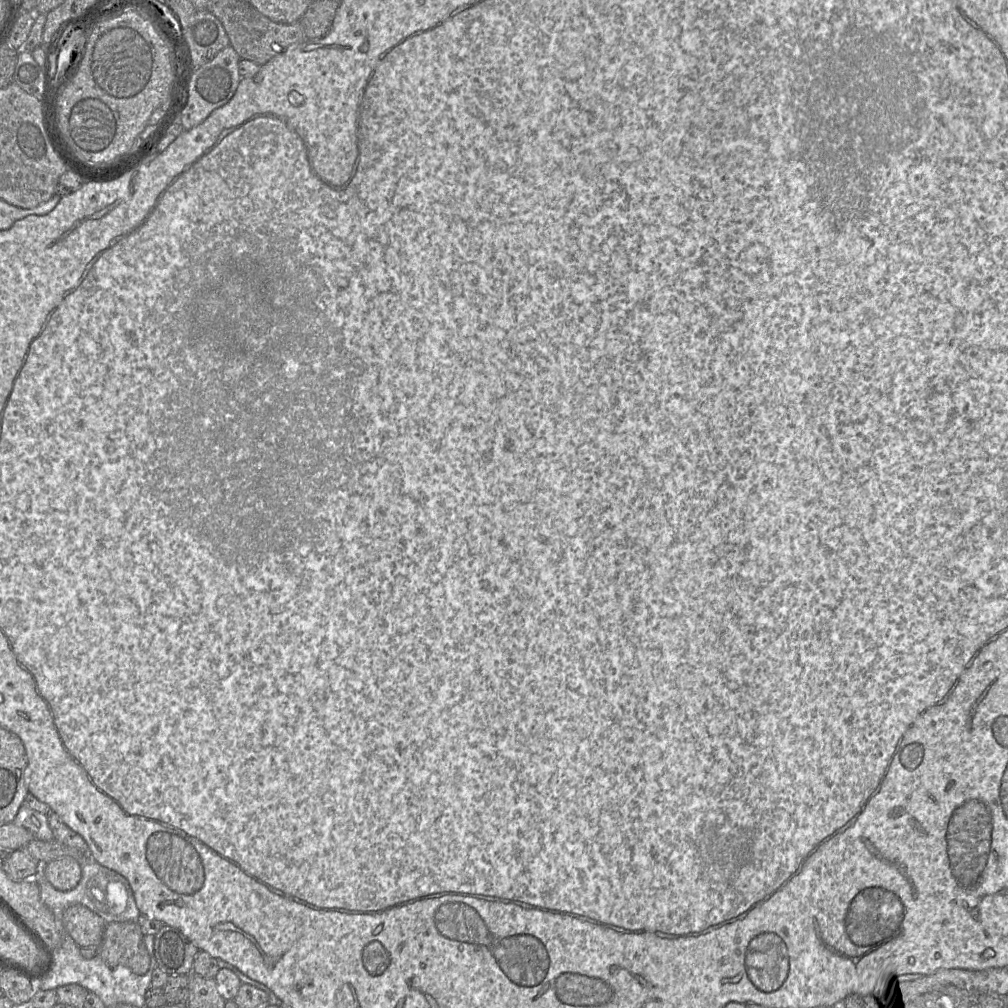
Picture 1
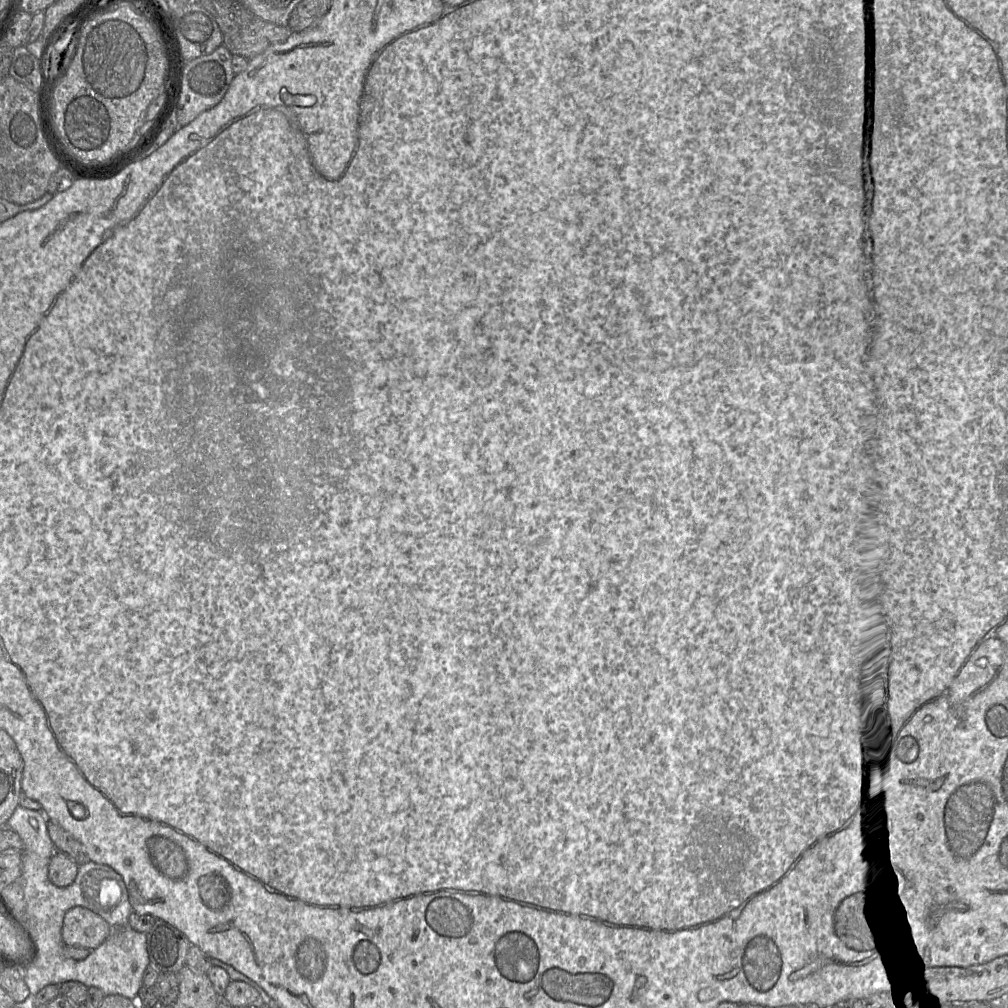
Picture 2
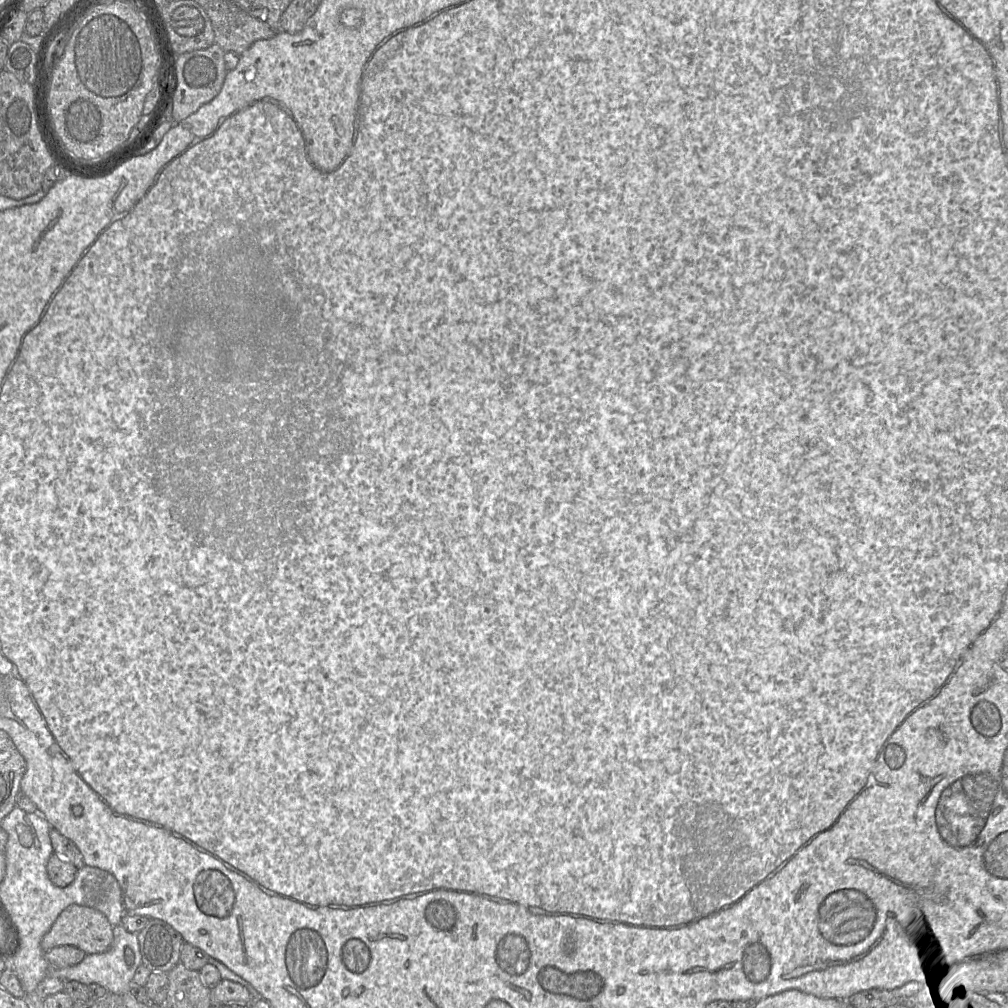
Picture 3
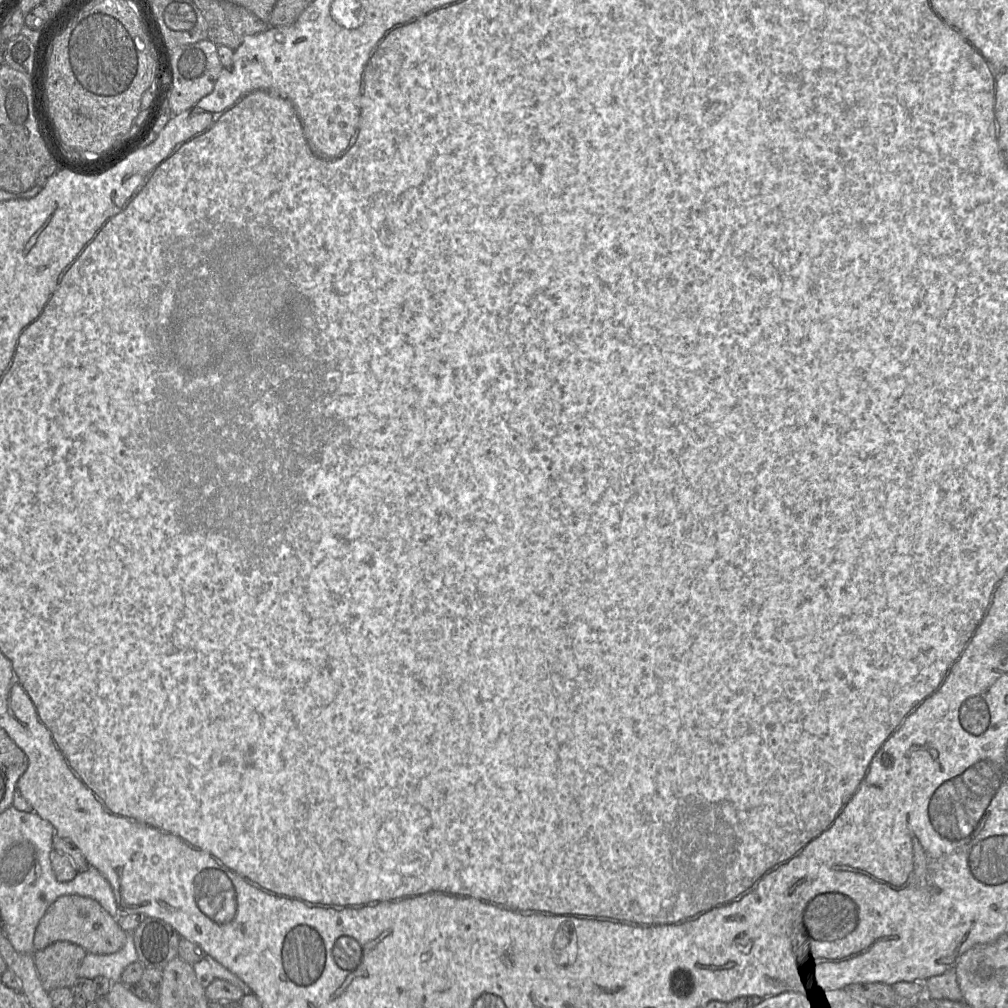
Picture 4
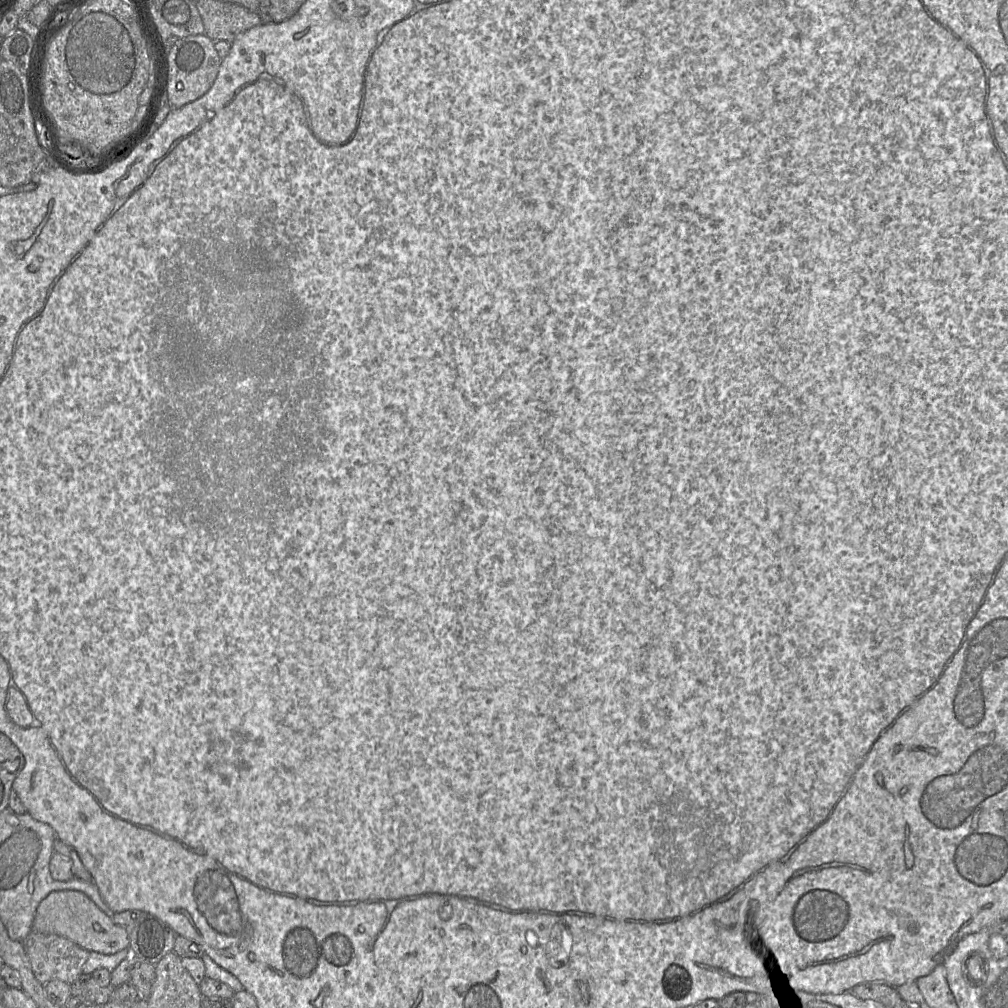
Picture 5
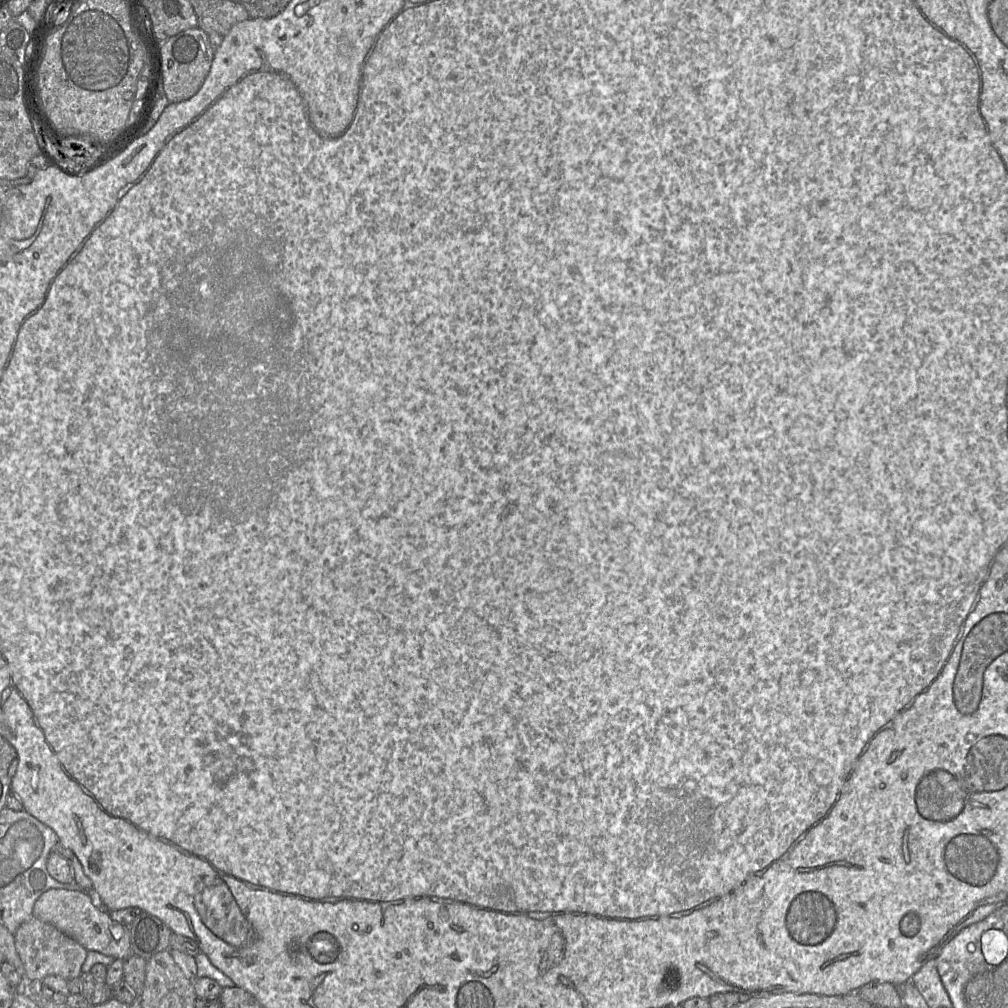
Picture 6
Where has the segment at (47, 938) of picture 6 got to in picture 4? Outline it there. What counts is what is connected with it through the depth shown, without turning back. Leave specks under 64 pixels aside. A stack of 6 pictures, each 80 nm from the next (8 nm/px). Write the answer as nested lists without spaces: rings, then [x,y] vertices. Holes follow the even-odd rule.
[[[57,941],[34,951],[35,967],[45,991],[73,987],[86,954],[82,947],[67,941]]]

